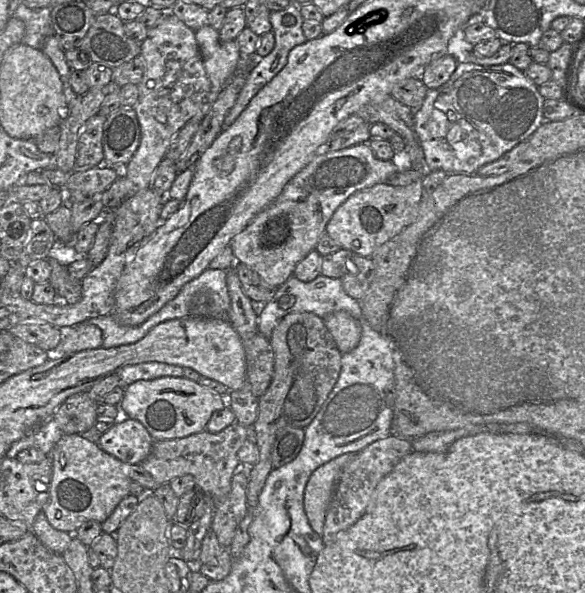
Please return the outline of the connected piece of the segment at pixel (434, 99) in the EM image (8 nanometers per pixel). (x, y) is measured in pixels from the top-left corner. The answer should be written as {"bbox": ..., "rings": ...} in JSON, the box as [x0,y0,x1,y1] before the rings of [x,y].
{"bbox":[414,62,545,174],"rings":[[[509,62],[488,66],[458,63],[449,80],[437,89],[428,89],[423,104],[414,110],[415,132],[424,152],[426,173],[442,170],[450,174],[476,174],[479,168],[527,140],[545,121],[544,98],[538,87],[525,71]]]}

